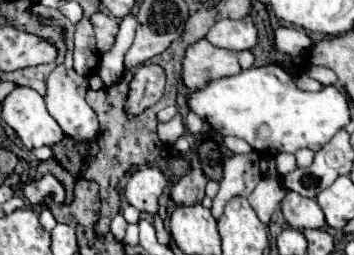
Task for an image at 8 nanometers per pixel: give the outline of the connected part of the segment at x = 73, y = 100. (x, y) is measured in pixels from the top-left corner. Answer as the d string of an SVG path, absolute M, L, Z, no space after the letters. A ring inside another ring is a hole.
M68 55L62 65L58 65L50 77L46 79L46 107L48 113L58 121L58 125L64 129L64 133L72 139L84 139L84 141L94 141L98 135L98 117L92 111L92 107L86 103L84 95L88 91L88 77L80 77L72 69L72 57Z

